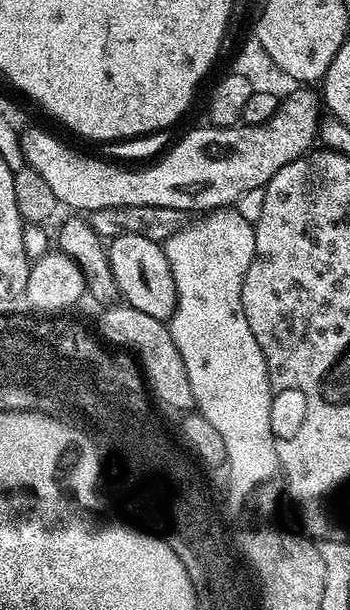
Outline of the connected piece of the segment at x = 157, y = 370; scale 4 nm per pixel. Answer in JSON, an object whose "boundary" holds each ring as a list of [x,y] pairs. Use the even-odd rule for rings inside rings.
{"boundary":[[[114,303],[100,311],[100,336],[110,346],[135,355],[152,396],[173,409],[192,410],[195,400],[187,377],[187,367],[183,363],[183,355],[179,355],[179,347],[175,347],[171,339],[168,324],[124,303]]]}

